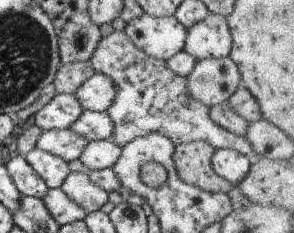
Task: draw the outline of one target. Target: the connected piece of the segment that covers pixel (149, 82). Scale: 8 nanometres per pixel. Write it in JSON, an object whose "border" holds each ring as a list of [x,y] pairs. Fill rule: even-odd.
{"border":[[[115,30],[105,38],[101,37],[88,61],[96,73],[108,74],[114,81],[117,91],[106,112],[114,125],[111,140],[119,147],[135,138],[162,132],[176,145],[206,141],[215,149],[234,149],[252,160],[257,158],[246,137],[219,127],[210,118],[209,108],[189,95],[187,77],[175,75],[165,61],[148,56],[143,50],[136,48],[124,31]]]}

